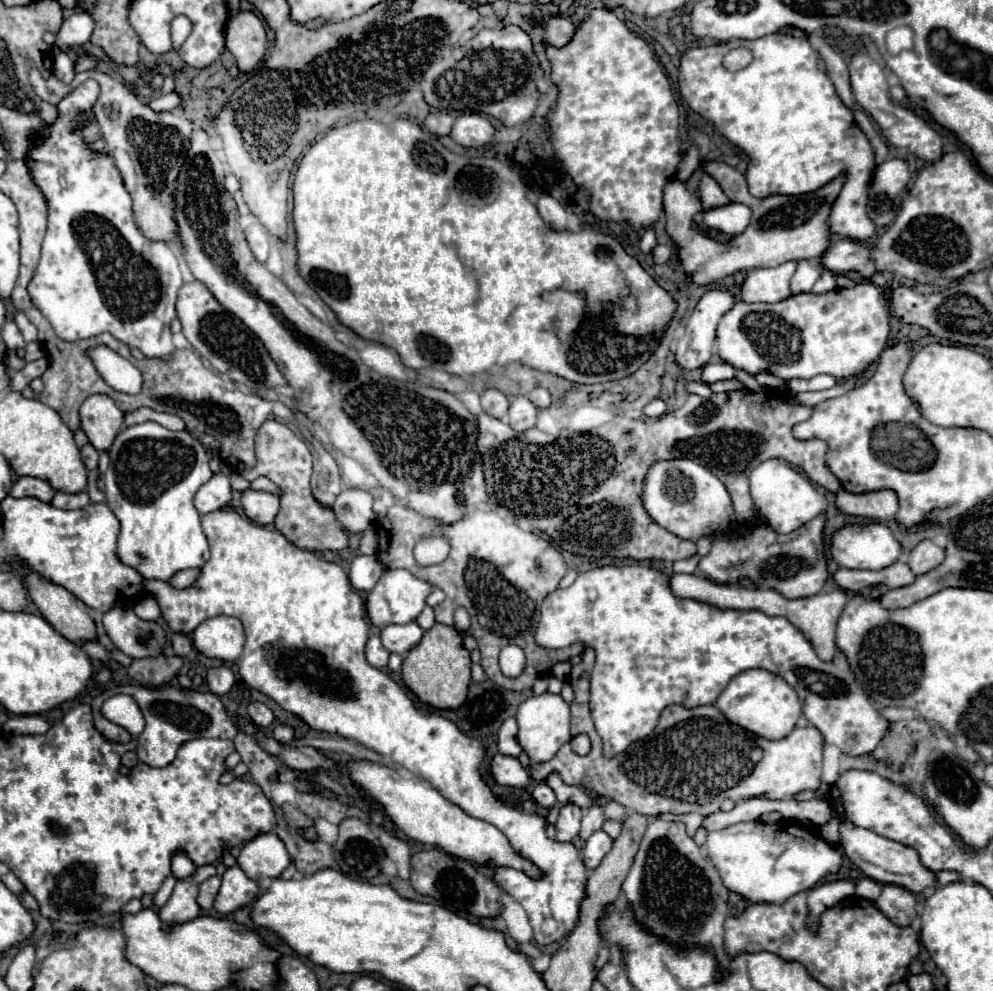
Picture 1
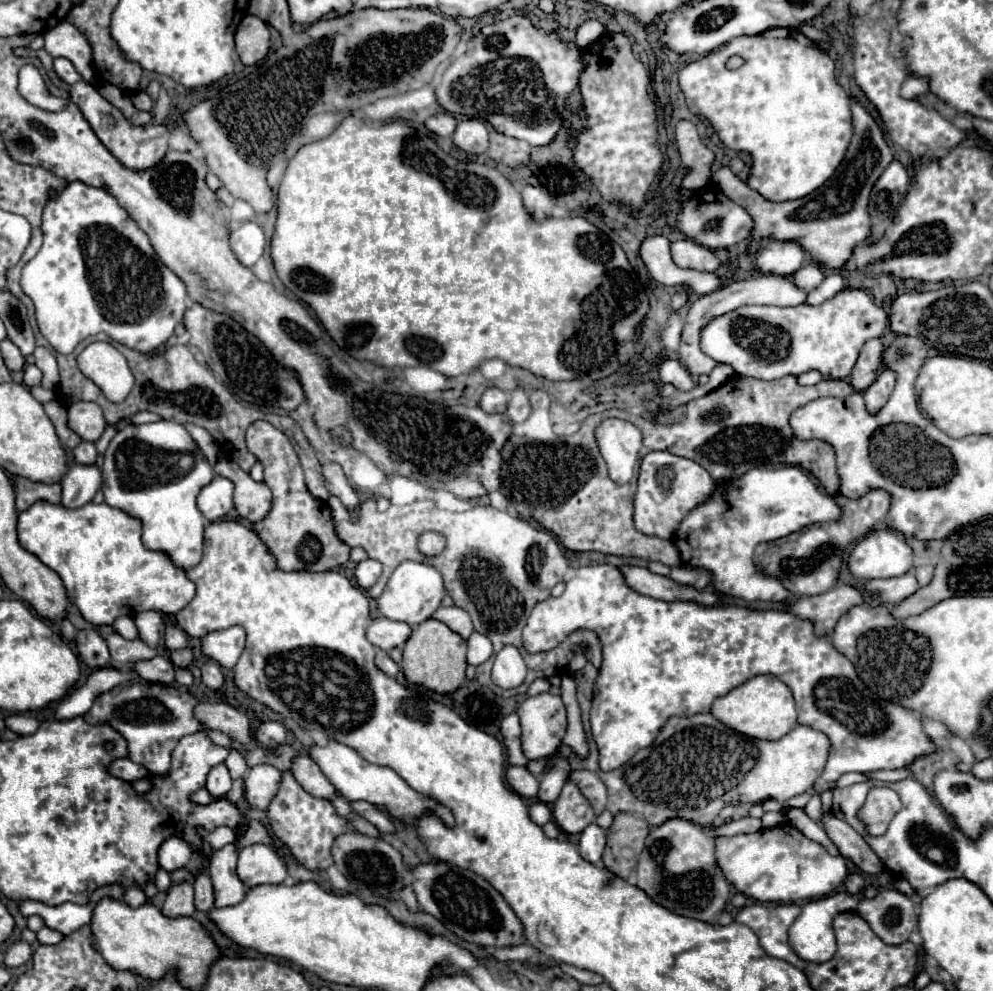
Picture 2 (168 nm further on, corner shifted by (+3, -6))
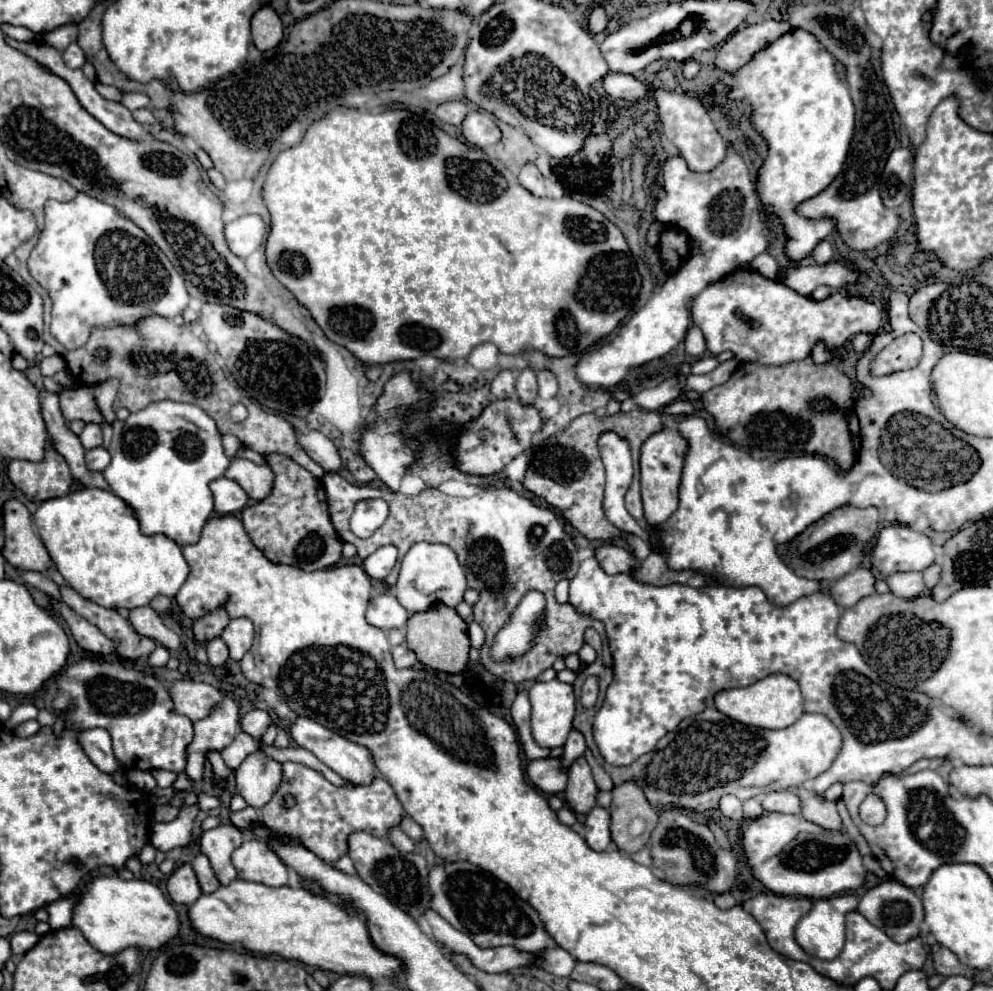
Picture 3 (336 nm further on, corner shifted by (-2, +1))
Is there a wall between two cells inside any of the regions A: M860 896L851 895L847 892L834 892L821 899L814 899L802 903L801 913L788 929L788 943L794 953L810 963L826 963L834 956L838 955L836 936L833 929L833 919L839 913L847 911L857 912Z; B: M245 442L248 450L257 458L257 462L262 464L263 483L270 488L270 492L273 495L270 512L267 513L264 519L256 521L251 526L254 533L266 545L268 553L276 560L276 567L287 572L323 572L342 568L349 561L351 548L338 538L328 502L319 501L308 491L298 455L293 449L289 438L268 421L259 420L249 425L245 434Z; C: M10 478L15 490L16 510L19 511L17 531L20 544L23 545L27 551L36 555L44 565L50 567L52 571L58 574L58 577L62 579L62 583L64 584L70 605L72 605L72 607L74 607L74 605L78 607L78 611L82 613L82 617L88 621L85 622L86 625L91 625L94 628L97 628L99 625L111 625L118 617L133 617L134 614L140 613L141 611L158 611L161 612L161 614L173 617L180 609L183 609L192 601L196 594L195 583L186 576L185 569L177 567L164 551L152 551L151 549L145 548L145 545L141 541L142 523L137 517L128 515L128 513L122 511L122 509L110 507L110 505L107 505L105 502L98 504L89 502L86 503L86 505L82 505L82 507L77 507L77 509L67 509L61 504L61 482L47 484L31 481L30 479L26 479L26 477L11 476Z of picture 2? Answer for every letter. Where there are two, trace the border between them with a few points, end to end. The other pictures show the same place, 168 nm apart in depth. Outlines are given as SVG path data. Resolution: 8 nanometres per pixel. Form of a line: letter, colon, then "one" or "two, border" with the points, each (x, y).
A: one
B: one
C: two, border (60, 504), (50, 503), (47, 500), (36, 500), (19, 513)

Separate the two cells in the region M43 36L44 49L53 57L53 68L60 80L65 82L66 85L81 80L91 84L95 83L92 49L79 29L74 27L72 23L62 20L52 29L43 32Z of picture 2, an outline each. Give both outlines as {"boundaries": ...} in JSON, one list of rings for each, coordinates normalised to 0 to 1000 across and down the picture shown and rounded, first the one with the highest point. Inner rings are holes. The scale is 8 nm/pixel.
{"boundaries":[[[[62,20],[52,29],[43,32],[43,36],[44,49],[53,60],[69,60],[84,82],[96,84],[93,49],[80,29],[73,23]]],[[[65,58],[53,60],[53,69],[58,79],[65,83],[66,86],[83,81],[82,76],[77,72],[75,66],[73,66],[69,60],[65,60]]]]}

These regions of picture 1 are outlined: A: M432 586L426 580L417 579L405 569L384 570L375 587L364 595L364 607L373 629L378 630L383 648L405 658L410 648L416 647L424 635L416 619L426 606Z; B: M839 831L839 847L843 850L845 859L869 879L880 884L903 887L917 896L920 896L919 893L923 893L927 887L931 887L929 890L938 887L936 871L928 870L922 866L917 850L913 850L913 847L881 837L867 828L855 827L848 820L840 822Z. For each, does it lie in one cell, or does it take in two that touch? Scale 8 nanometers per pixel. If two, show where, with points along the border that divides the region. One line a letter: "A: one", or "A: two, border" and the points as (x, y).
A: two, border (415, 621), (390, 623), (383, 625), (378, 630)
B: one

